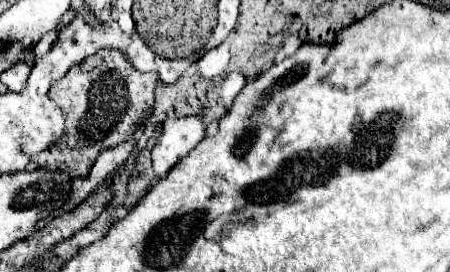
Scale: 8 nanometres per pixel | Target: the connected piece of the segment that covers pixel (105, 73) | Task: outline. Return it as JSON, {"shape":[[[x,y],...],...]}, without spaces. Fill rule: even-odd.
{"shape":[[[114,49],[98,51],[84,63],[72,67],[70,73],[54,81],[50,89],[50,97],[66,113],[66,137],[58,141],[58,145],[50,145],[50,149],[36,155],[36,167],[70,173],[70,177],[84,177],[90,173],[98,153],[110,147],[118,147],[136,133],[142,121],[142,113],[152,109],[156,83],[156,73],[142,73],[134,69],[132,63]]]}

